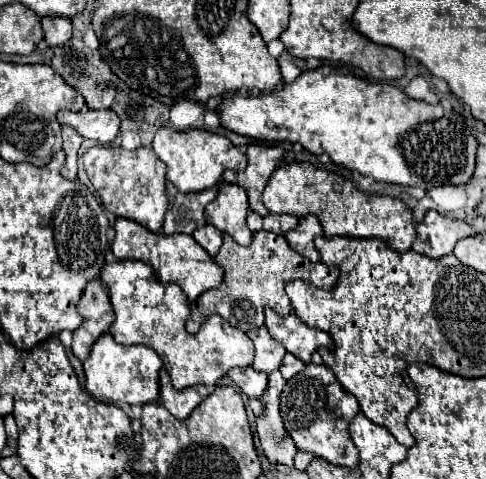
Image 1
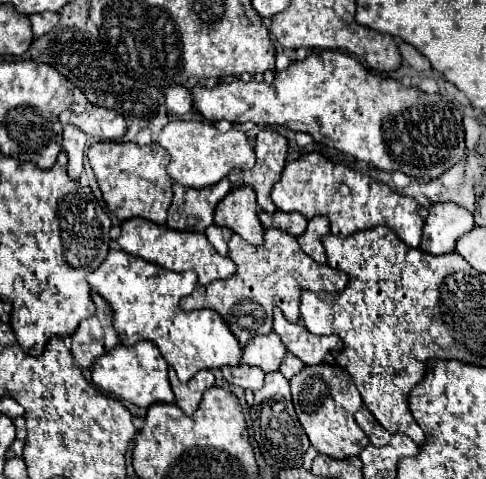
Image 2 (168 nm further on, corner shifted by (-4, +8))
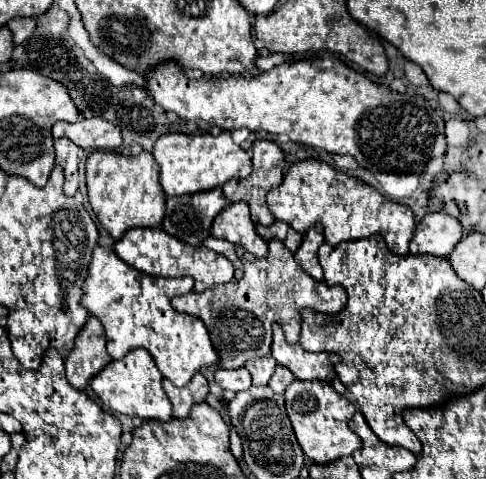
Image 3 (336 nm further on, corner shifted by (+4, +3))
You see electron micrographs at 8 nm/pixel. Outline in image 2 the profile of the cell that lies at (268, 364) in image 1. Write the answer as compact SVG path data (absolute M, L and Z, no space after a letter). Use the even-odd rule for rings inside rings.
M272 330L266 336L254 336L242 350L242 364L258 366L264 372L274 372L280 368L280 362L286 354L286 346L280 336Z

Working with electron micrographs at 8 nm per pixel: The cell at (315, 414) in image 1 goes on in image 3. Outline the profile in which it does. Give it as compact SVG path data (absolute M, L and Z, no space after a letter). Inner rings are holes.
M294 381L286 393L286 411L292 421L294 433L304 455L314 463L328 463L346 455L352 455L362 447L360 437L350 431L348 421L354 415L354 405L340 393L334 391L332 385L324 385L322 381Z

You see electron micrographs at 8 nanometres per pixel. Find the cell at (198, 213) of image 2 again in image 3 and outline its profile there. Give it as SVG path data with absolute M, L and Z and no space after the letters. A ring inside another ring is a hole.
M222 189L196 193L196 197L170 197L166 201L162 229L172 237L198 247L210 235L214 217L228 205L230 201L224 197Z

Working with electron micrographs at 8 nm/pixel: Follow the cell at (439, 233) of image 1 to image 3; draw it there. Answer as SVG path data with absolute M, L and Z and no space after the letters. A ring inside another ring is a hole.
M428 213L416 225L414 237L410 241L410 253L448 257L462 237L464 233L458 219L446 213Z

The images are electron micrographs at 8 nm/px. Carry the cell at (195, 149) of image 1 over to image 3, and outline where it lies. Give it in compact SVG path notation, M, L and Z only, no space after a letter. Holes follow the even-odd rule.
M228 131L220 135L184 135L168 133L154 145L154 159L160 165L160 183L168 197L192 195L222 187L230 179L244 179L252 173L252 163L248 153L232 141Z

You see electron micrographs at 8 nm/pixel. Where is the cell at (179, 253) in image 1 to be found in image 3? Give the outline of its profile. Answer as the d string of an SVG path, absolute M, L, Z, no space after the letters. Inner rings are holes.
M160 227L154 229L130 229L126 231L116 243L114 251L120 259L124 259L134 269L140 269L146 275L152 277L192 277L196 281L196 293L202 293L214 285L224 285L234 279L234 267L232 263L216 253L206 249L204 245L192 247L168 233L164 233Z

